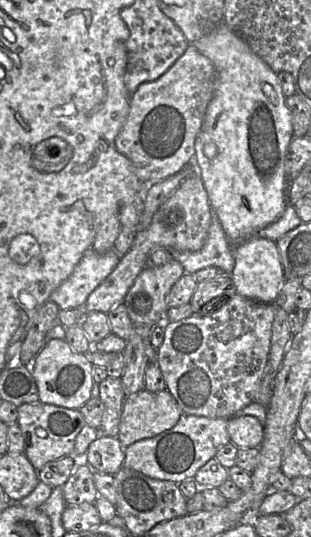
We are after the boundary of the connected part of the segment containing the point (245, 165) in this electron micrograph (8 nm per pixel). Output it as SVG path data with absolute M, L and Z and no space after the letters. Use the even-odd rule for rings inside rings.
M219 25L192 44L212 61L217 71L216 89L195 141L193 164L233 247L235 266L231 278L236 294L273 304L284 271L277 243L257 233L279 219L288 205L285 159L294 137L291 111L277 73L227 25ZM208 142L216 146L214 157L207 157L204 152Z

